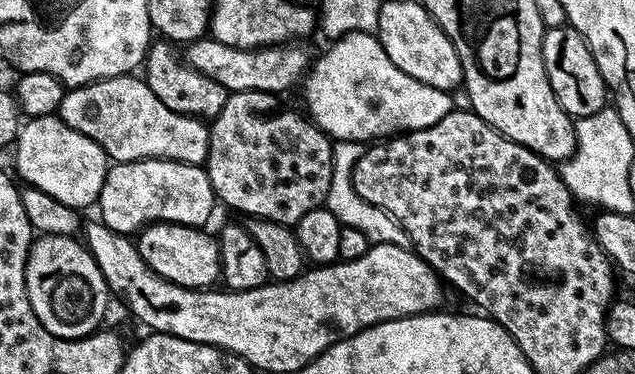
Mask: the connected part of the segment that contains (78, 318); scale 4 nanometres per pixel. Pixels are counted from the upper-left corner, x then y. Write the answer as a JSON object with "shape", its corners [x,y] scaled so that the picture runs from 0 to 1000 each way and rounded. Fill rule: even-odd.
{"shape":[[[68,628],[49,647],[47,684],[41,701],[41,781],[69,880],[76,880],[76,890],[91,906],[129,906],[135,896],[146,896],[162,872],[161,850],[167,842],[167,818],[176,810],[173,770],[167,765],[154,701],[137,660],[109,628]]]}

